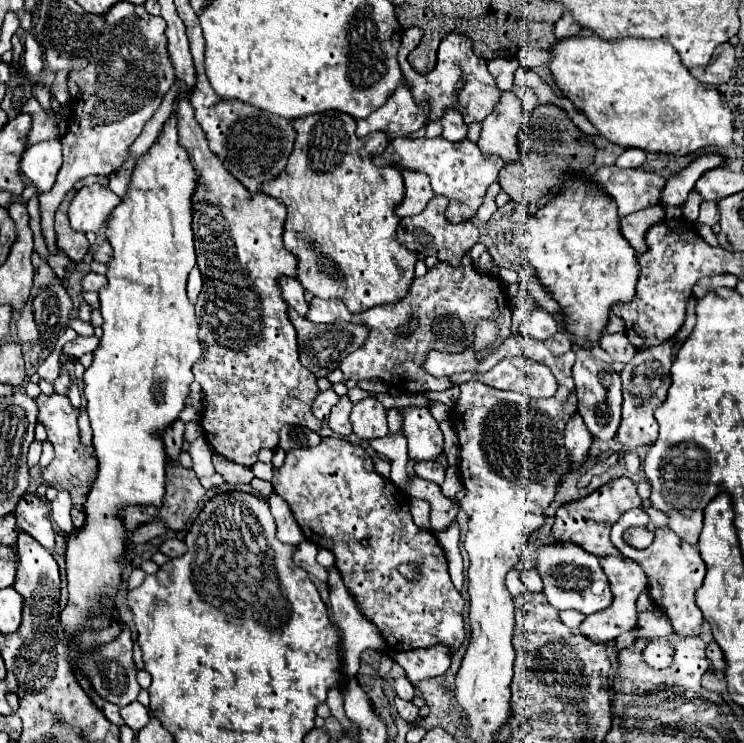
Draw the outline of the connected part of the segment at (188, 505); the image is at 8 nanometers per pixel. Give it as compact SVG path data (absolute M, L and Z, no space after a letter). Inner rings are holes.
M180 464L166 468L166 496L160 508L126 508L126 528L138 528L138 524L152 522L154 518L164 520L172 530L184 530L192 514L200 508L206 498L206 490L200 484L194 470L186 470Z

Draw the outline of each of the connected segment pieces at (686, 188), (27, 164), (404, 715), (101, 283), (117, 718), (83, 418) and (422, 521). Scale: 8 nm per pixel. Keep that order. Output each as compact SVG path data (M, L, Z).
M704 154L698 156L694 162L690 162L686 168L682 168L680 172L676 172L674 176L668 178L664 190L662 190L662 200L660 204L664 208L668 206L682 206L686 202L688 192L694 188L696 180L710 168L716 168L724 162L724 158L720 154Z
M44 140L28 148L22 156L22 172L32 180L38 192L50 192L62 166L60 140Z
M396 698L396 710L398 710L398 716L406 722L414 722L420 714L420 708L414 702L402 700L402 698Z
M90 272L90 274L82 280L82 286L84 286L84 290L98 292L100 288L108 286L108 278L106 278L106 276L102 276L102 274L94 274L94 272Z
M106 704L102 712L104 712L104 716L106 716L112 724L116 724L116 726L124 726L124 720L122 720L122 716L120 716L120 708L118 708L116 704Z
M84 404L80 406L80 438L82 438L82 444L86 448L92 446L92 428L90 428L90 422L88 422L88 414L84 410Z
M410 500L410 512L414 516L414 524L422 530L430 530L430 520L428 520L428 512L430 512L430 504L426 504L424 500Z

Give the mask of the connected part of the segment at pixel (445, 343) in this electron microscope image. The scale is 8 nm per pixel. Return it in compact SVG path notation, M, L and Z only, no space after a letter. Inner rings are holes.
M464 256L458 268L450 264L438 262L428 268L422 278L414 278L408 294L386 306L374 306L364 312L352 314L342 300L322 300L318 296L312 298L310 310L306 314L310 322L358 322L366 324L372 334L354 354L346 356L340 362L340 370L346 380L362 382L370 378L380 378L388 382L388 386L400 392L426 392L426 390L446 390L452 386L450 378L432 378L422 370L422 360L428 350L442 352L462 352L474 336L474 324L478 318L494 318L500 324L500 342L510 336L512 326L512 310L508 306L508 298L498 278L490 274L480 274L470 256ZM498 296L498 298L496 298ZM416 320L416 328L406 334L404 326Z

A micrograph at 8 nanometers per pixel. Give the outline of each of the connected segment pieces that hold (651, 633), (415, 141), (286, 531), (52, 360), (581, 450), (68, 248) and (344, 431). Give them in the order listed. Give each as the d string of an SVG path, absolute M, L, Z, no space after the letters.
M653 611L639 613L635 628L638 630L638 638L662 637L673 632L670 621L657 618Z
M394 138L388 148L388 162L398 168L418 170L428 174L432 182L432 190L436 194L442 194L448 198L446 218L452 224L458 224L462 220L468 220L476 214L478 206L482 204L486 188L498 180L498 172L504 168L504 160L500 156L490 156L478 148L478 144L470 142L468 138L460 142L448 142L444 138Z
M272 494L268 498L268 504L270 504L270 512L274 516L274 522L276 522L276 538L286 544L292 544L292 546L302 544L304 542L302 530L298 528L288 504L278 494Z
M52 352L44 364L38 368L38 374L42 380L48 380L48 382L54 382L60 374L60 352Z
M572 414L572 418L568 420L566 424L566 432L564 432L564 438L566 438L566 448L572 456L572 464L570 466L580 466L586 456L588 456L588 450L590 450L590 444L592 444L592 436L590 436L590 430L586 428L582 416Z
M72 188L66 194L66 198L62 200L62 204L60 204L58 212L56 212L56 244L72 260L80 262L88 252L88 240L86 240L86 236L82 232L74 232L70 228L70 224L68 224L68 206L70 206L74 194L76 194L76 190Z
M340 396L338 404L332 408L332 414L330 414L330 420L328 420L328 426L336 432L336 434L342 434L342 438L346 438L350 432L352 432L352 426L350 426L350 412L352 412L352 400L346 396Z

